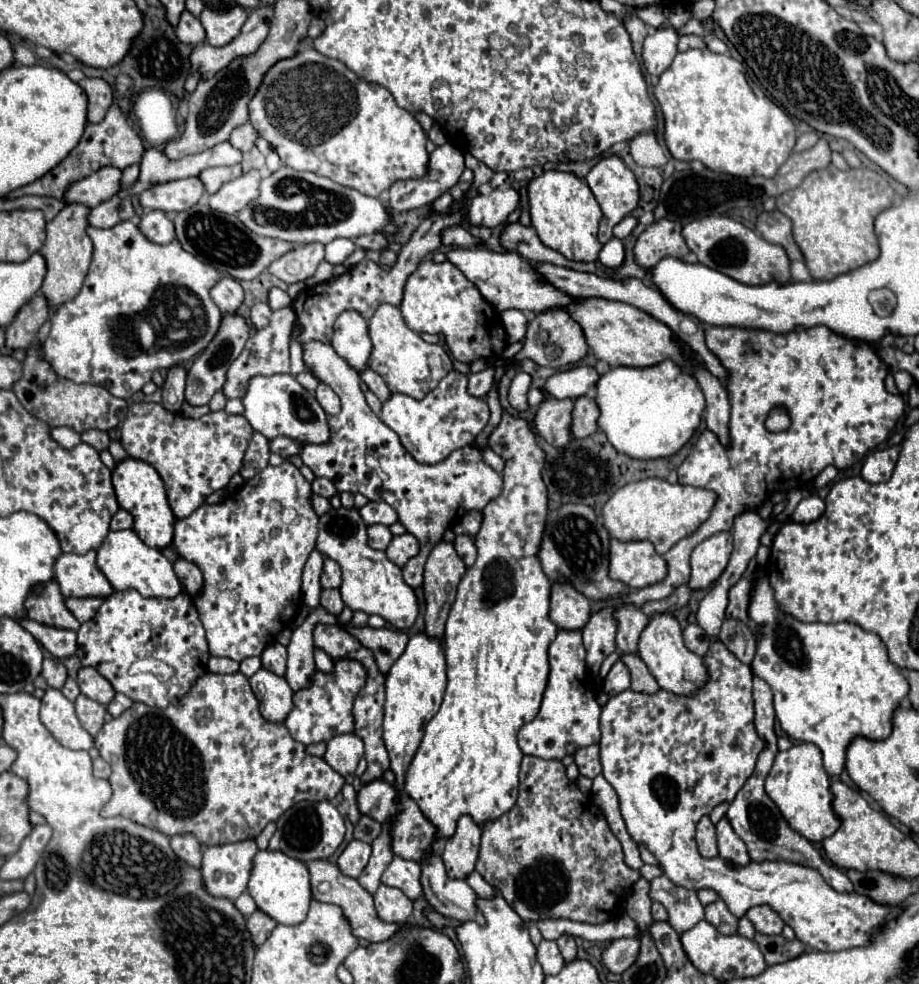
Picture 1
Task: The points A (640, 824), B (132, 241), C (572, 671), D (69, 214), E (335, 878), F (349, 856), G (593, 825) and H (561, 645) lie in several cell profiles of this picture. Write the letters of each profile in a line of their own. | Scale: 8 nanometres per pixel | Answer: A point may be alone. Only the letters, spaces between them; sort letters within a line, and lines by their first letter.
A
B
C H
D
E
F
G

